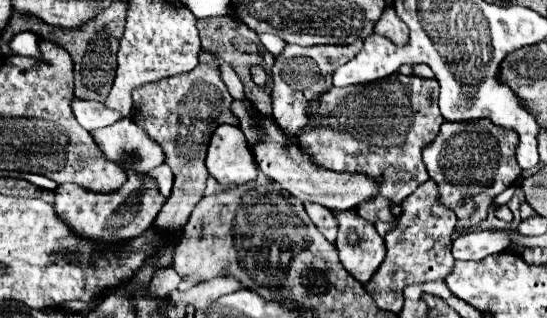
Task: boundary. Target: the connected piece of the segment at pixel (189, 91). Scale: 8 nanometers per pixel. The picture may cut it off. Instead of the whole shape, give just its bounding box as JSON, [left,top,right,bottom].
[131,62,237,282]

